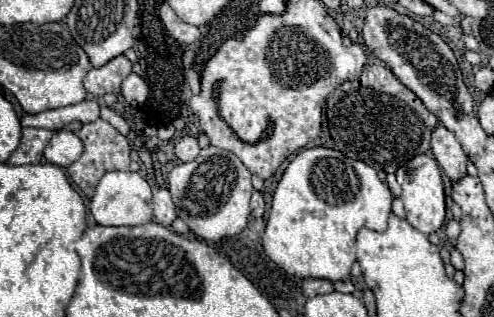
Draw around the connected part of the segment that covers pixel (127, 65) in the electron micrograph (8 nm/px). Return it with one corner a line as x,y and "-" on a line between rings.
119,55
119,57
113,57
103,67
93,67
85,75
83,85
95,97
101,97
105,93
115,93
117,95
121,91
121,81
129,73
131,73
131,61
125,55

